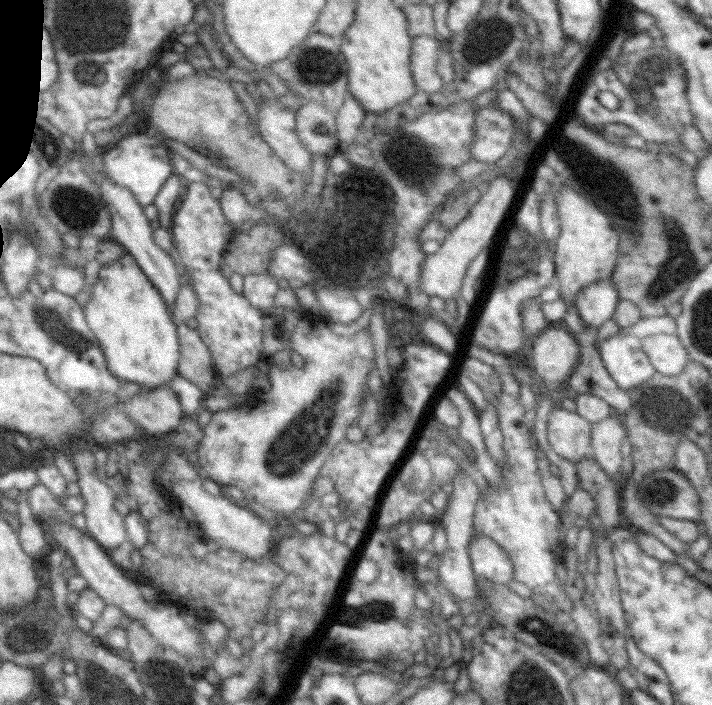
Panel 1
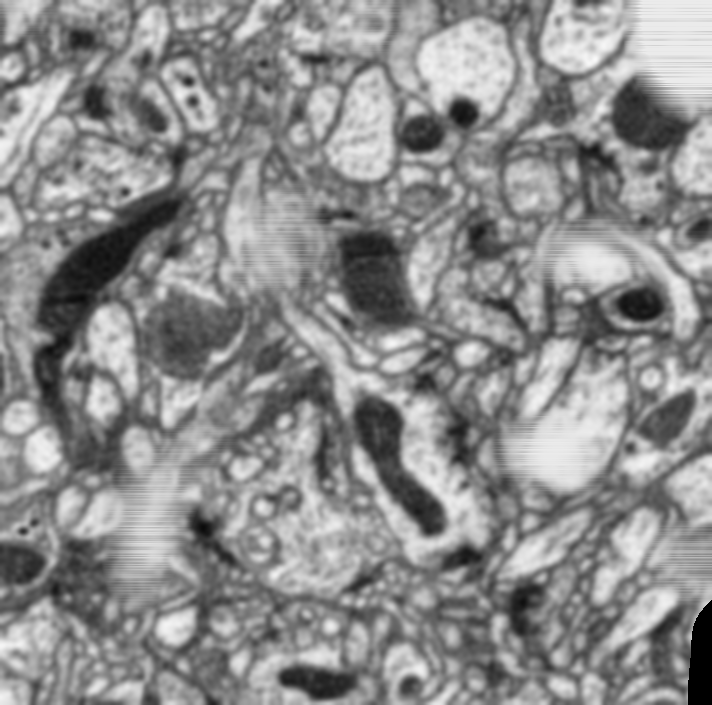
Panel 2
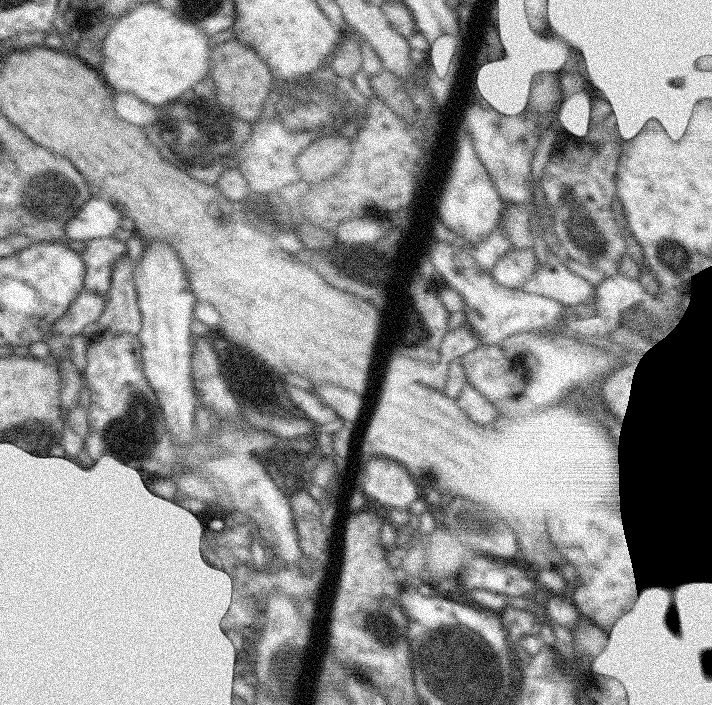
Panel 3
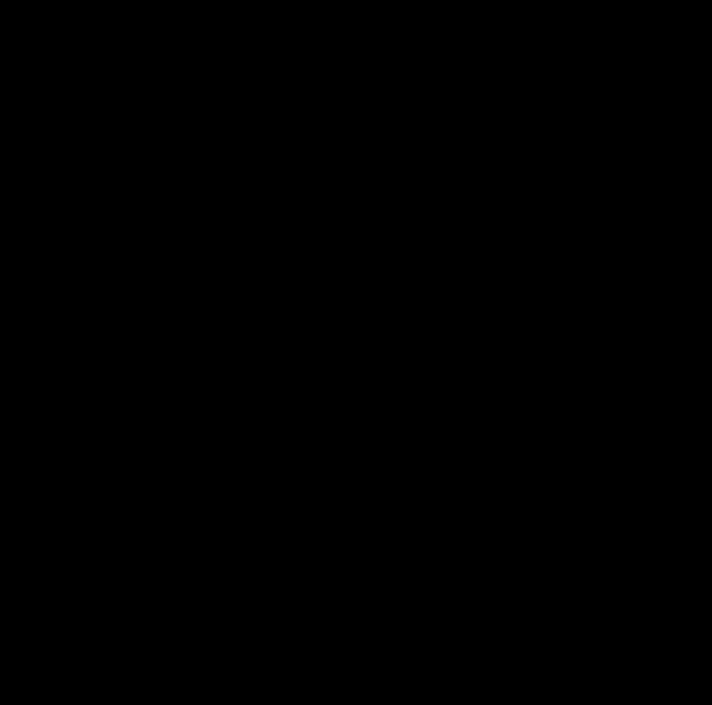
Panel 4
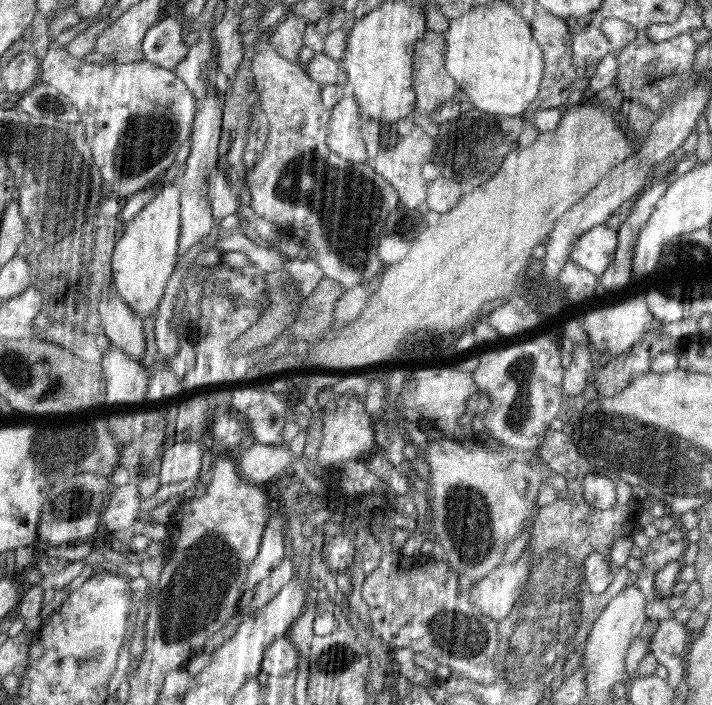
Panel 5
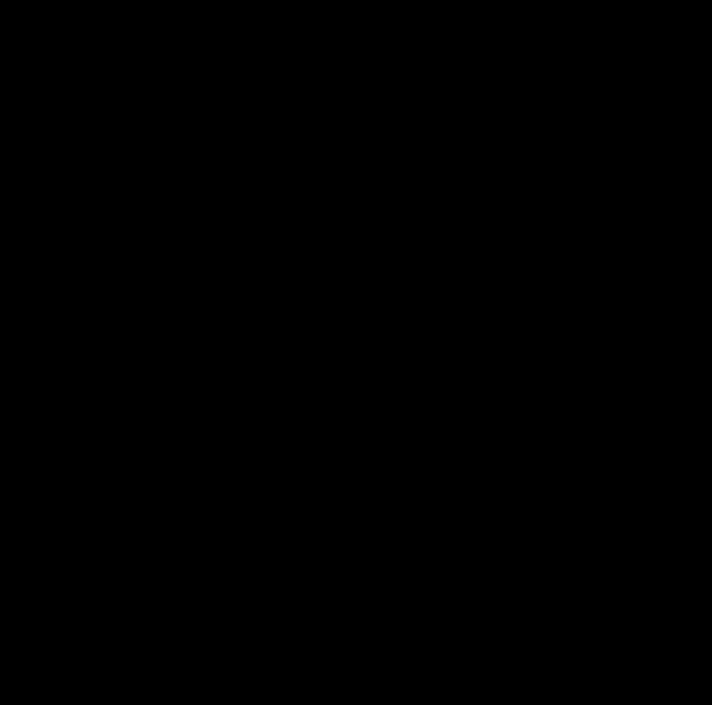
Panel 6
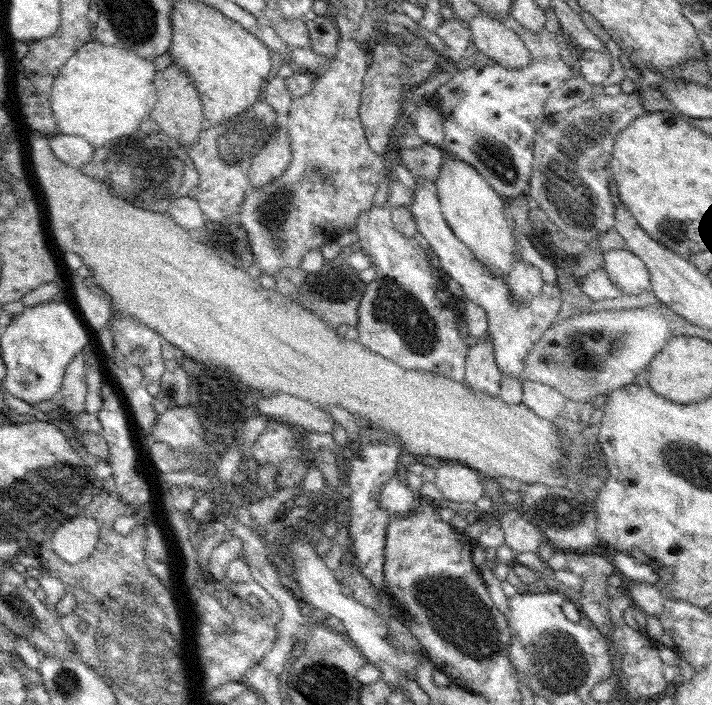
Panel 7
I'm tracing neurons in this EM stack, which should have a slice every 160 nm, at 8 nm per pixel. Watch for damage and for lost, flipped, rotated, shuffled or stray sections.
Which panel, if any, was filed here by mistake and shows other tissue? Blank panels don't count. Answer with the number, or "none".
none

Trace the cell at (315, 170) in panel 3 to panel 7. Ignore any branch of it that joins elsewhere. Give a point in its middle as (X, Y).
(268, 163)

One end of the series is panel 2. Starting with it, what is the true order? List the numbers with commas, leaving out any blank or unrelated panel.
2, 1, 5, 7, 3

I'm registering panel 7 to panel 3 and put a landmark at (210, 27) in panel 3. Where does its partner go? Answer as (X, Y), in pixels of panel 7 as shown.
(142, 66)

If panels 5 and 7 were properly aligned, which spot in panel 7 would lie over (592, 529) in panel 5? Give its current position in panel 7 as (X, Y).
(83, 575)

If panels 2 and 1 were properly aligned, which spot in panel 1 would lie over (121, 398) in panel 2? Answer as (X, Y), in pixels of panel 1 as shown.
(570, 322)

